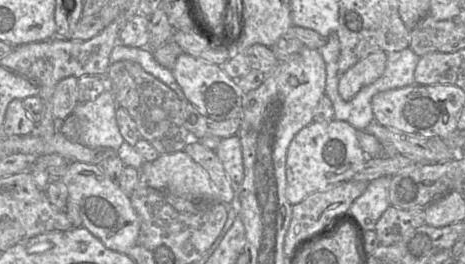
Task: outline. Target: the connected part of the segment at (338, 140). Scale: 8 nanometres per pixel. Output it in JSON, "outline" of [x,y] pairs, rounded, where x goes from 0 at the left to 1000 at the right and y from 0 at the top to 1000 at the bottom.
{"outline":[[[740,458],[673,462],[645,492],[628,527],[615,595],[615,750],[626,777],[652,761],[677,727],[716,712],[729,693],[757,682],[778,636],[791,591],[770,530],[770,496]]]}

